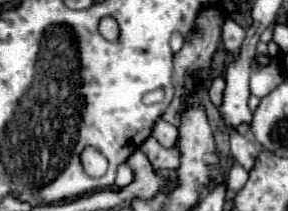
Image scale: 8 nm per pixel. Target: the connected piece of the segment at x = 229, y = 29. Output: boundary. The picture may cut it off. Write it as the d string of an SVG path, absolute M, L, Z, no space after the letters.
M226 19L224 25L222 25L222 39L224 39L224 47L228 53L232 53L234 57L240 55L240 47L244 43L244 37L246 37L246 31L234 23L232 19Z

